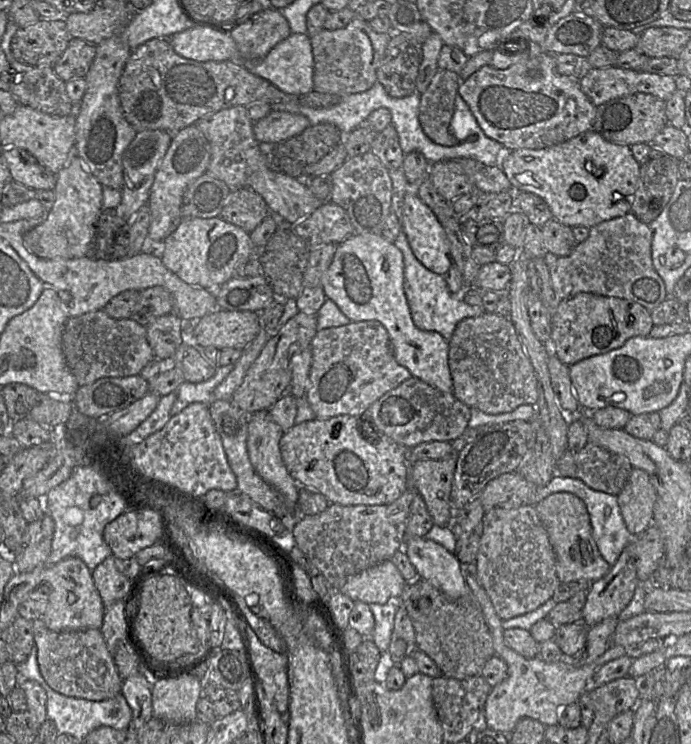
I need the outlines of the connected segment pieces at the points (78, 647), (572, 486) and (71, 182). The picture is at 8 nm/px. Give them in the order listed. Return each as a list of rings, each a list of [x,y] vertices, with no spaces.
[[[37,619],[33,621],[33,631],[40,673],[53,690],[66,696],[92,701],[110,699],[121,693],[123,679],[100,629],[55,632],[49,630],[41,619]]]
[[[555,474],[547,485],[538,489],[536,494],[536,501],[540,502],[549,495],[557,492],[569,492],[575,494],[585,503],[590,516],[593,539],[601,556],[611,566],[613,566],[623,550],[633,539],[633,535],[628,531],[623,520],[617,496],[595,491],[579,479],[560,477]]]
[[[73,153],[65,167],[56,174],[52,209],[47,212],[41,224],[23,235],[24,247],[41,258],[72,259],[89,256],[92,252],[96,222],[103,209],[102,189],[103,185]]]

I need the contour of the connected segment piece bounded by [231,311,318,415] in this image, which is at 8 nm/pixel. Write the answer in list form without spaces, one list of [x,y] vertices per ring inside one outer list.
[[[299,312],[289,319],[263,347],[251,365],[241,385],[234,391],[231,403],[241,411],[251,415],[268,410],[283,395],[288,393],[291,383],[290,359],[297,351],[310,347],[318,332],[316,314]]]

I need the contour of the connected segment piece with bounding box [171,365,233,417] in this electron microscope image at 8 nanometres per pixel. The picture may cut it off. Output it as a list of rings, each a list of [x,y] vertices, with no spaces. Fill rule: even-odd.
[[[233,365],[218,366],[215,374],[206,381],[191,383],[185,381],[176,390],[176,400],[171,408],[171,417],[180,413],[184,408],[194,402],[211,404],[213,391],[231,372]]]

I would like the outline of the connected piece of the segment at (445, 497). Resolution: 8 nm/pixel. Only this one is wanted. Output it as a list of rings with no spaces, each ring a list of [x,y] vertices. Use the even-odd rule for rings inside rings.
[[[457,453],[438,459],[410,460],[410,475],[414,489],[422,496],[434,525],[446,526],[452,515],[451,490],[456,468]]]

